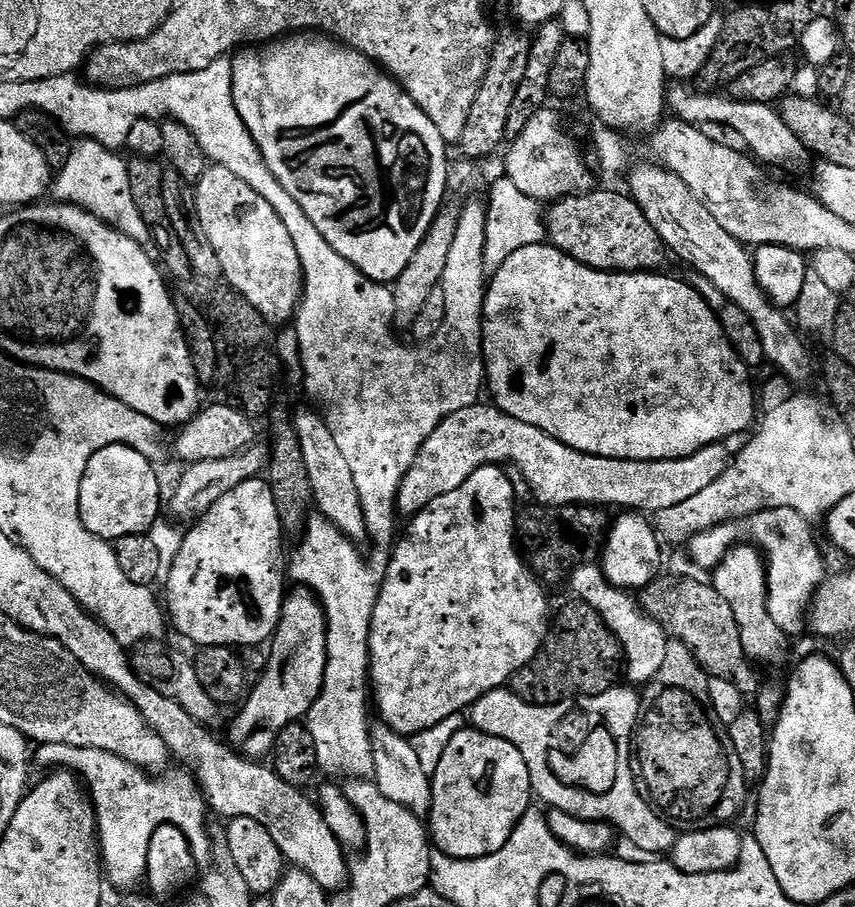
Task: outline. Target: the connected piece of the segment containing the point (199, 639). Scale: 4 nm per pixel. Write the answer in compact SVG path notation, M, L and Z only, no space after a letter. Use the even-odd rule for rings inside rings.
M257 478L247 480L238 486L234 486L234 490L230 490L230 494L222 494L222 498L218 498L218 502L214 502L214 506L210 506L210 510L204 513L199 520L195 521L184 532L184 541L182 548L178 551L178 556L174 560L173 568L166 574L168 580L168 604L166 600L166 608L170 613L170 620L176 623L176 628L184 636L189 636L200 648L213 648L214 646L240 646L236 644L260 644L271 641L276 634L276 627L280 621L282 614L282 606L284 605L284 597L286 595L286 587L284 588L284 576L286 580L286 556L284 560L284 539L285 533L281 529L278 516L278 509L275 506L274 494L271 493L267 479Z

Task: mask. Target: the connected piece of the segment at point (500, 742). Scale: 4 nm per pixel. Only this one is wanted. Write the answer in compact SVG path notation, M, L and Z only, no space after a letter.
M471 726L453 735L430 779L430 840L455 860L477 860L502 850L534 800L530 770L518 746Z

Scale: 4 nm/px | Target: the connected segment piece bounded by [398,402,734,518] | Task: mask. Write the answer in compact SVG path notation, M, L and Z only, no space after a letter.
M479 402L468 409L458 410L457 413L446 419L434 430L420 447L420 452L414 458L414 466L406 474L400 487L398 508L405 517L411 518L420 512L430 502L442 498L442 494L450 494L450 490L458 490L470 474L481 470L491 469L493 466L508 466L513 464L520 471L522 479L528 483L532 496L537 505L547 506L552 510L567 508L574 504L589 506L608 506L613 504L616 510L631 510L641 514L655 514L668 509L669 506L678 506L678 502L686 502L686 498L694 498L706 486L718 482L722 474L726 474L729 464L734 459L733 449L728 449L727 443L711 444L681 460L615 460L602 458L594 454L586 454L550 438L538 426L526 426L526 422L518 422L510 414L506 414L495 403Z

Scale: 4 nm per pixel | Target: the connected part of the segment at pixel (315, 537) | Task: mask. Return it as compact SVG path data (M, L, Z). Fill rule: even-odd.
M320 514L309 515L307 527L302 533L304 545L300 548L300 556L291 557L290 576L296 579L297 585L310 588L320 598L324 606L324 617L328 620L326 634L326 674L324 685L309 710L306 723L310 734L314 734L314 746L318 746L319 767L345 768L356 778L368 778L375 773L374 754L372 753L372 733L368 724L368 704L370 708L370 653L368 639L372 633L372 615L374 606L380 597L382 583L381 573L375 572L364 561L357 545L349 540L335 524Z

